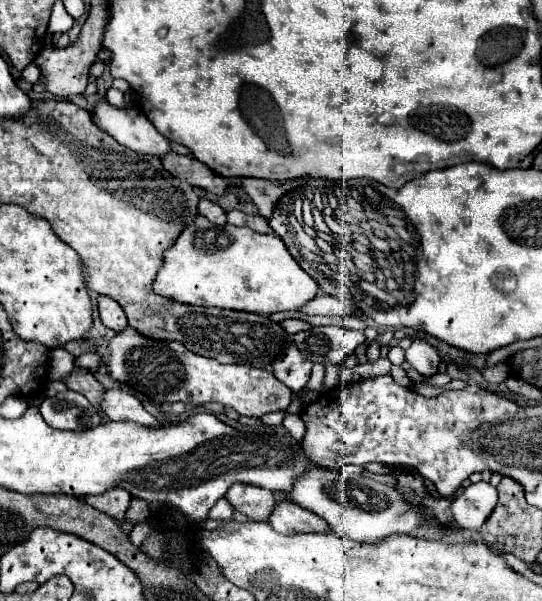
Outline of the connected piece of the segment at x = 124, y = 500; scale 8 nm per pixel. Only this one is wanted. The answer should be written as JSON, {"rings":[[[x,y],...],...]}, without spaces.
{"rings":[[[110,489],[102,495],[96,495],[96,497],[84,497],[86,503],[90,503],[94,509],[106,513],[108,517],[116,519],[116,521],[124,521],[126,519],[126,509],[130,505],[130,493],[124,491],[124,489]]]}

